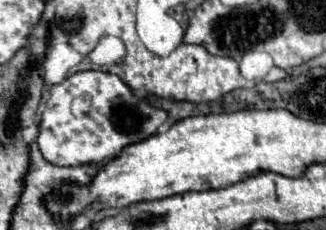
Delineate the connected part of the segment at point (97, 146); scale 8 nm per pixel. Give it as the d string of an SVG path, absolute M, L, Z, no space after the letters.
M102 70L76 72L62 84L52 86L40 120L38 146L44 158L56 166L98 164L120 154L124 146L156 134L164 122L168 122L168 114L152 108L146 98L130 90L118 76Z

